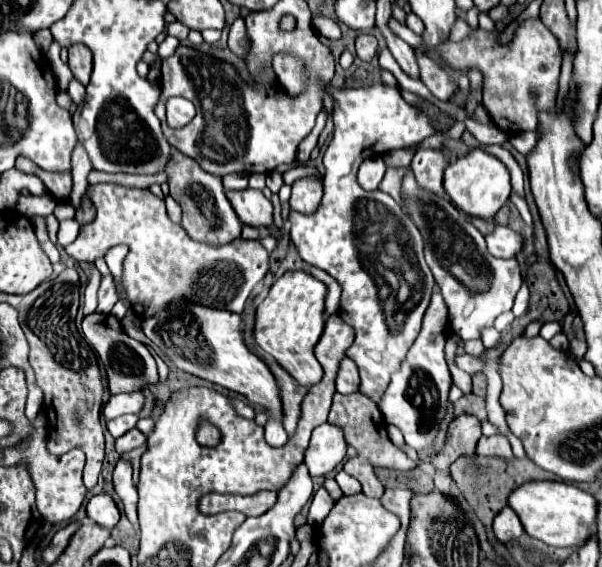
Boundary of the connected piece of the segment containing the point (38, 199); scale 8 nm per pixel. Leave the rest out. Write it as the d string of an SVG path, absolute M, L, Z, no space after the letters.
M45 194L45 196L21 196L19 198L19 212L21 214L27 214L27 216L33 216L33 214L41 214L41 216L49 216L53 214L53 208L57 206L57 202Z

